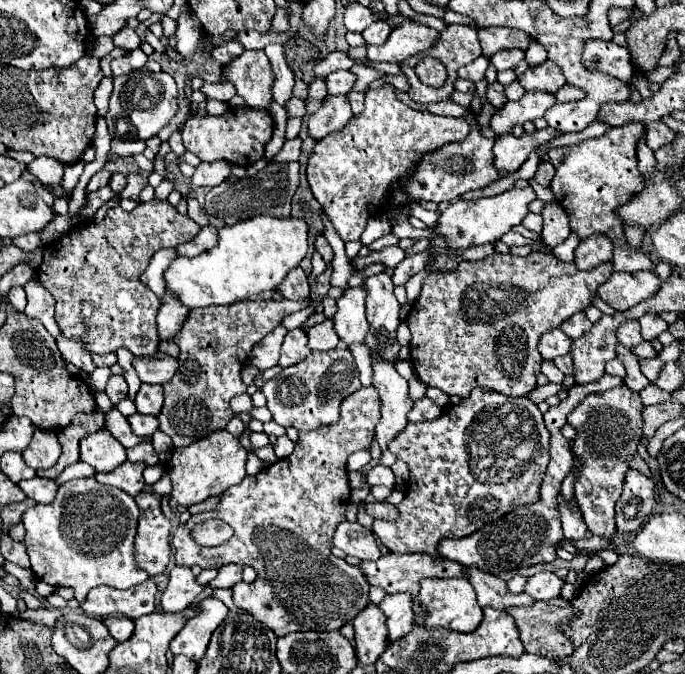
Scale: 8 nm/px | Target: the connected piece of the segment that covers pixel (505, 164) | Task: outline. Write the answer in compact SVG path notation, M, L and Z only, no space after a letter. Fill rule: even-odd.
M545 128L537 130L535 134L525 134L523 138L497 138L493 146L493 168L497 170L499 178L507 178L513 172L517 172L533 148L539 148L541 144L545 144L551 138L557 138L559 134L561 132L557 132L555 128Z

